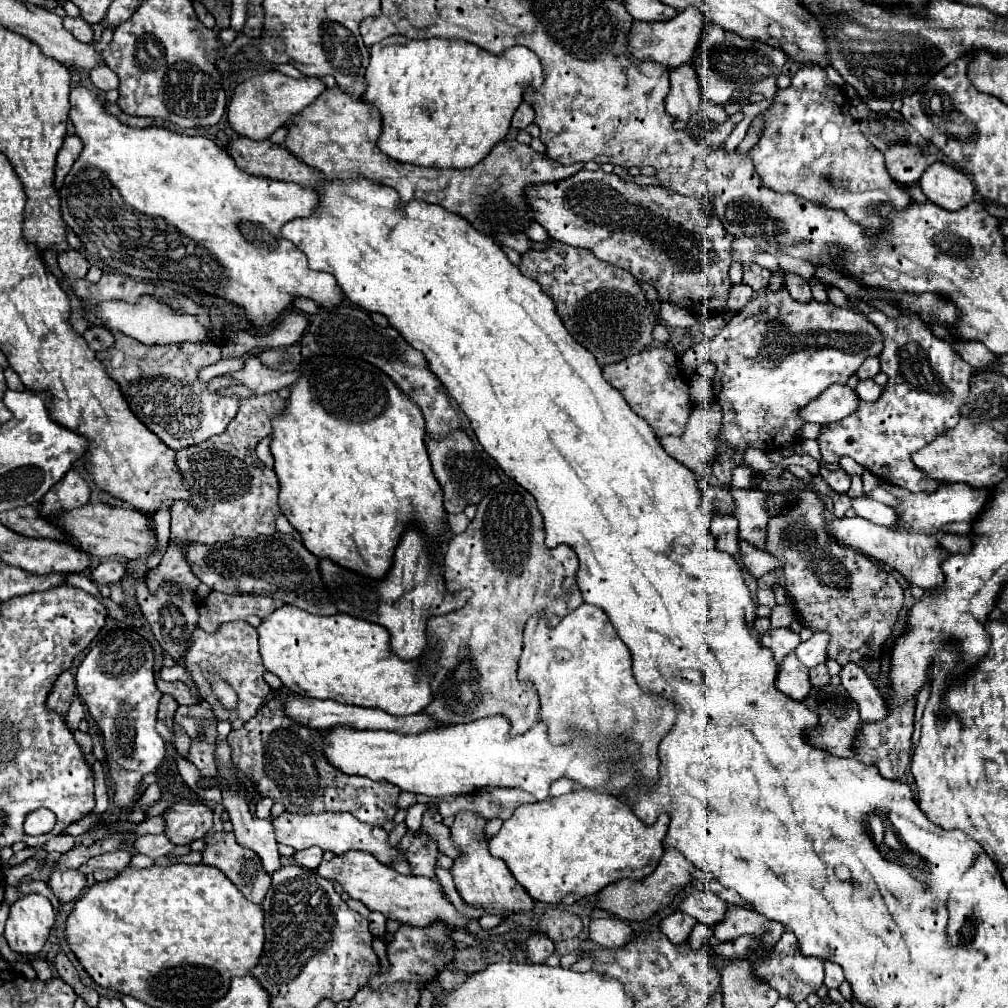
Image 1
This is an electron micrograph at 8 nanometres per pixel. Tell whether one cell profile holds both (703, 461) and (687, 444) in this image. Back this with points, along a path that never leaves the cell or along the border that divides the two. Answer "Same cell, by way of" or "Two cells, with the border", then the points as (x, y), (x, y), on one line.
Same cell, by way of (698, 450)

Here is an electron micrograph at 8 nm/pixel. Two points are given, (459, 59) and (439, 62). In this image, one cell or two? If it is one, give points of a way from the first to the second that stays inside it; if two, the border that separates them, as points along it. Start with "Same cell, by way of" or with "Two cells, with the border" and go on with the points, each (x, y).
Same cell, by way of (449, 61)

